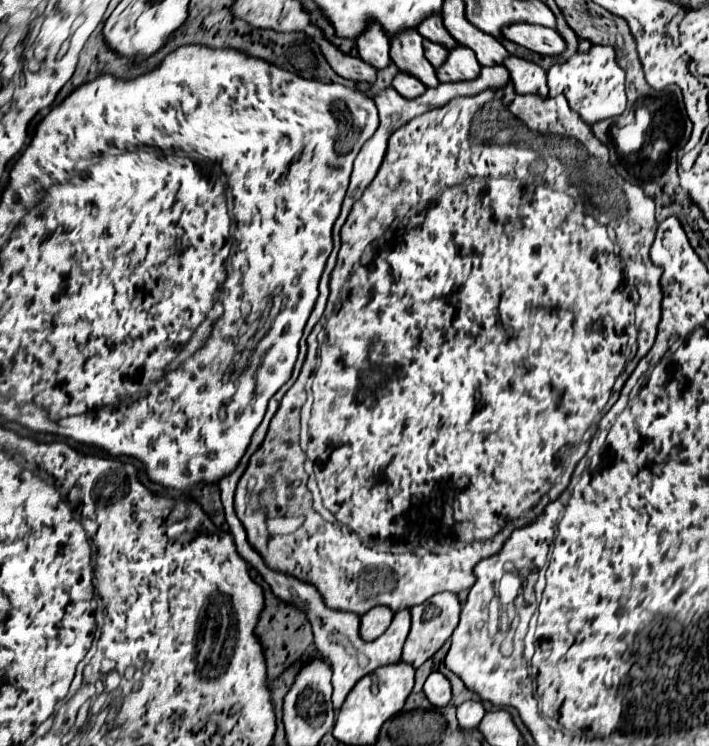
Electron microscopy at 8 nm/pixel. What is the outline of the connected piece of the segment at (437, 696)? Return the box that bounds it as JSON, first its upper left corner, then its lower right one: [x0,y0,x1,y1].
[423,672,451,706]

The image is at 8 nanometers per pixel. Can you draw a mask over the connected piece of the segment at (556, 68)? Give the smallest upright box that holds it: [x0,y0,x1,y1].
[547,46,625,124]

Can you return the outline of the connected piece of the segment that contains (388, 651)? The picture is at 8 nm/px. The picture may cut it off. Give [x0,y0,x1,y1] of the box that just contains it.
[219,388,411,710]

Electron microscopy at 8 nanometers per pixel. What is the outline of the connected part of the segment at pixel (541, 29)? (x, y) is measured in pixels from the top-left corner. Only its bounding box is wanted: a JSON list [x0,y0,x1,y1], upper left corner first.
[501,22,565,54]

